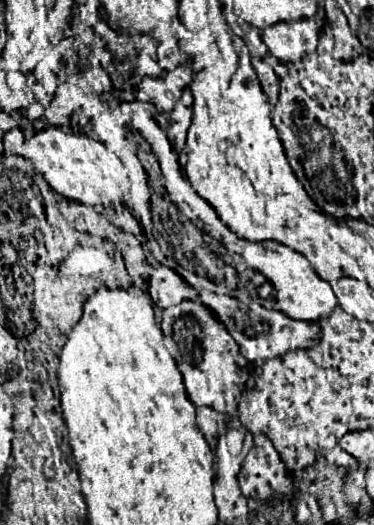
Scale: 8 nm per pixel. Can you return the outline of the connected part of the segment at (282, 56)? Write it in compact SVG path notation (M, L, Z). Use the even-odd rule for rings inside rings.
M309 17L291 23L275 23L263 29L263 43L275 59L281 63L293 63L303 55L315 51L323 33L325 23Z

